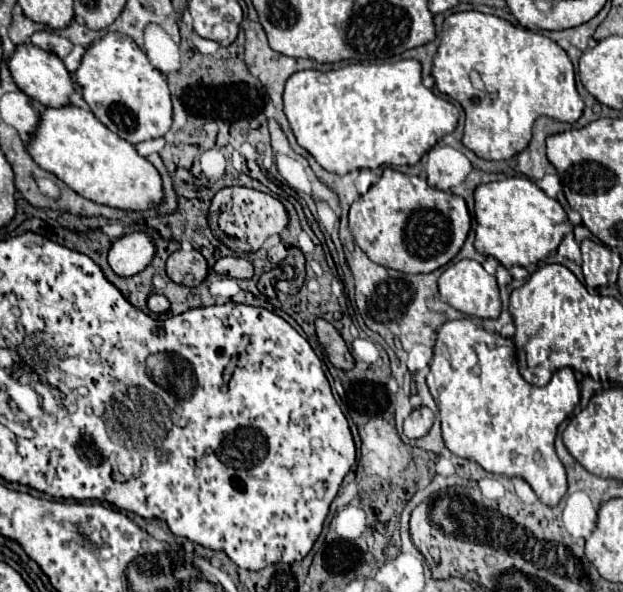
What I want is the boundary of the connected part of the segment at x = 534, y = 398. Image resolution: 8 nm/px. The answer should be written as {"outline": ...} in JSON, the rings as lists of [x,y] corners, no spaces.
{"outline":[[[469,319],[447,321],[437,329],[435,355],[430,362],[426,383],[439,407],[443,439],[451,453],[479,463],[489,473],[525,479],[541,503],[555,507],[567,493],[565,467],[555,453],[555,435],[557,427],[573,413],[575,405],[579,403],[579,385],[575,381],[573,369],[569,367],[553,373],[545,387],[527,383],[517,369],[513,349],[515,347],[511,339],[487,333],[483,327],[473,325]]]}

